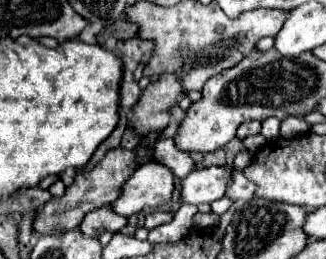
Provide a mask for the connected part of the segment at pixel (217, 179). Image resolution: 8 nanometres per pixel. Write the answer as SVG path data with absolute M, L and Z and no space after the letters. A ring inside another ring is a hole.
M210 166L202 170L194 170L182 180L180 200L188 204L212 204L214 200L224 198L226 186L230 184L230 168Z

